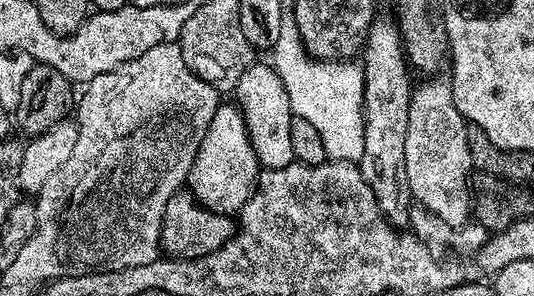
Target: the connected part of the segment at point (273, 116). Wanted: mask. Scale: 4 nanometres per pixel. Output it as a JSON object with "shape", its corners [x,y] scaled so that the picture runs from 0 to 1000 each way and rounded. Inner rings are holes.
{"shape":[[[476,209],[453,250],[438,307],[440,348],[455,378],[463,453],[468,459],[470,497],[476,500],[478,534],[485,541],[489,571],[539,564],[547,544],[551,500],[545,497],[543,436],[551,395],[543,365],[541,324],[526,260],[504,213]]]}

